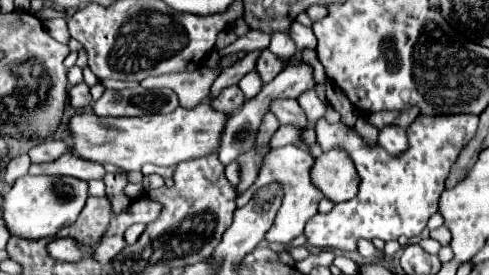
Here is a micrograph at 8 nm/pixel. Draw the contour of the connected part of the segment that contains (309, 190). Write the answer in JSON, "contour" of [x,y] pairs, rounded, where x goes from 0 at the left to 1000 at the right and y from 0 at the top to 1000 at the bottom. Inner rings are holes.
{"contour":[[[583,527],[583,535],[571,535],[571,542],[554,542],[538,571],[530,636],[526,636],[526,651],[521,651],[517,673],[505,695],[485,705],[481,724],[483,745],[485,753],[495,753],[517,716],[517,702],[536,676],[550,673],[552,665],[571,665],[579,680],[575,753],[566,767],[566,789],[562,789],[558,825],[542,855],[542,869],[550,884],[591,884],[591,876],[599,876],[607,855],[620,847],[624,811],[648,775],[648,745],[661,724],[661,709],[640,673],[640,658],[632,644],[636,607],[640,607],[640,571],[624,542],[616,542],[607,527]]]}

